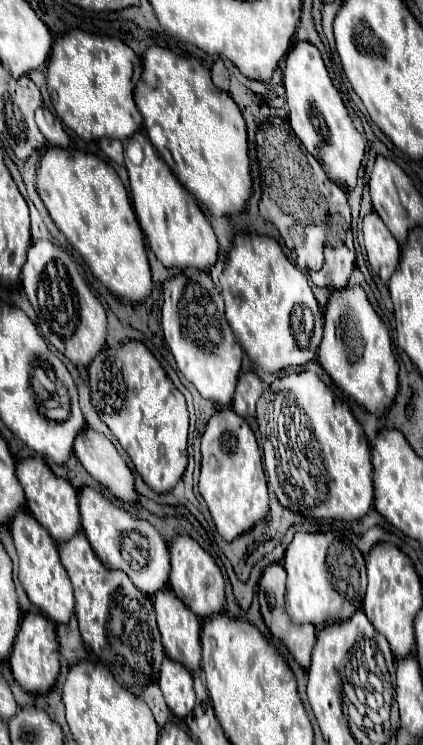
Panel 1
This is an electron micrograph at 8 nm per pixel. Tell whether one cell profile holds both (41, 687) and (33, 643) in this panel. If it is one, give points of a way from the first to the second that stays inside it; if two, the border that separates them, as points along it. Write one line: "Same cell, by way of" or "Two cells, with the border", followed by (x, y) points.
Same cell, by way of (38, 665)

